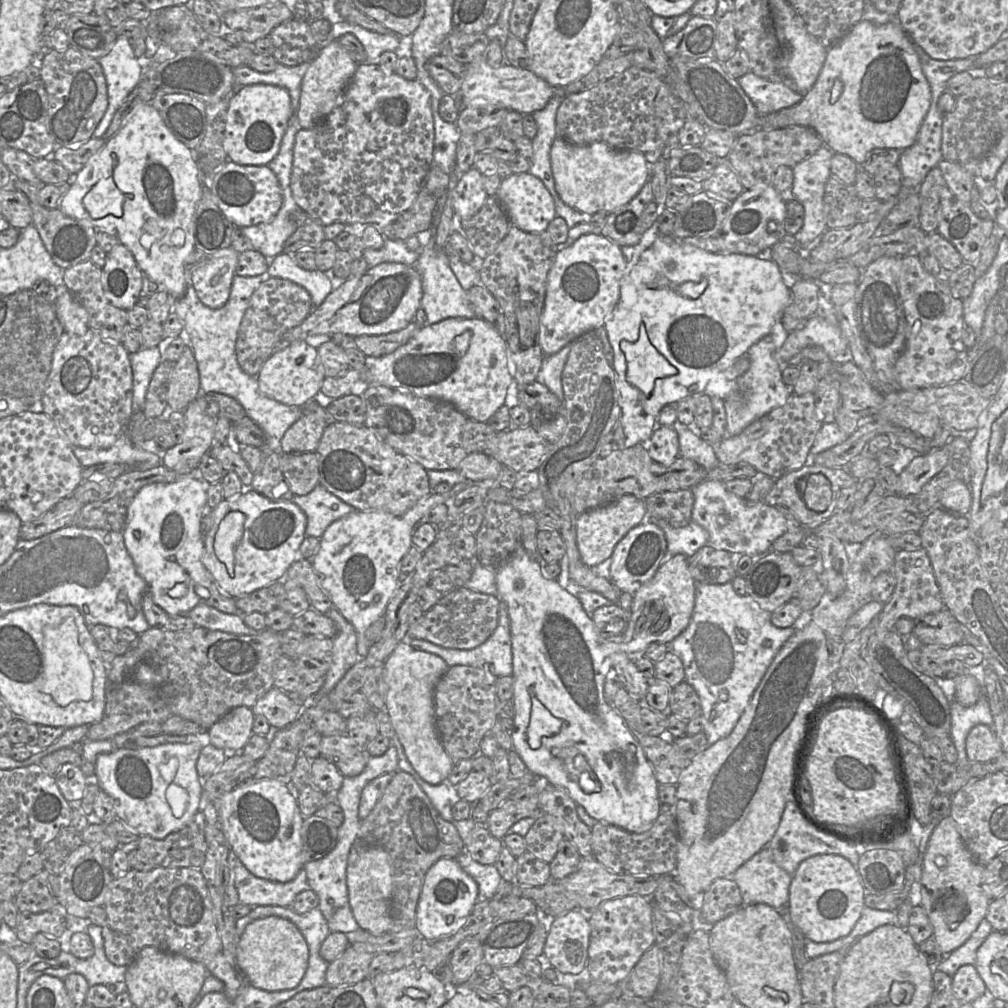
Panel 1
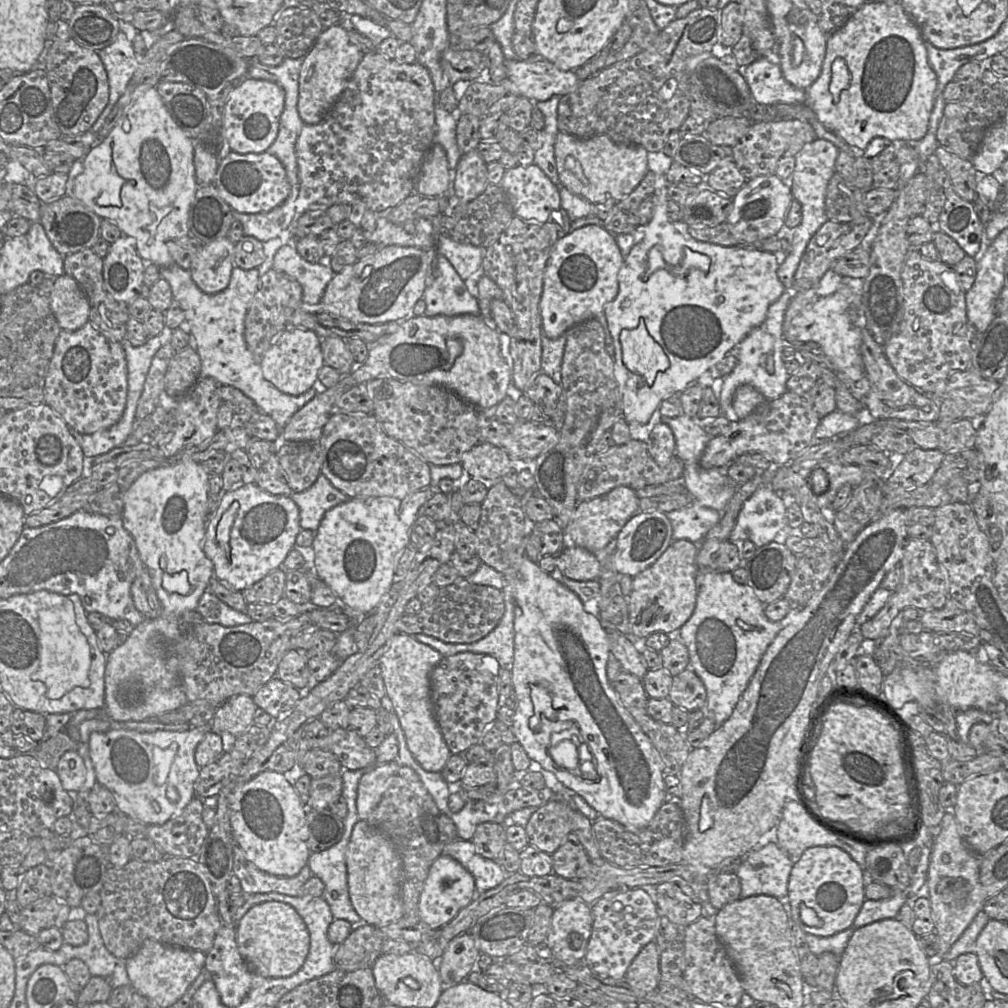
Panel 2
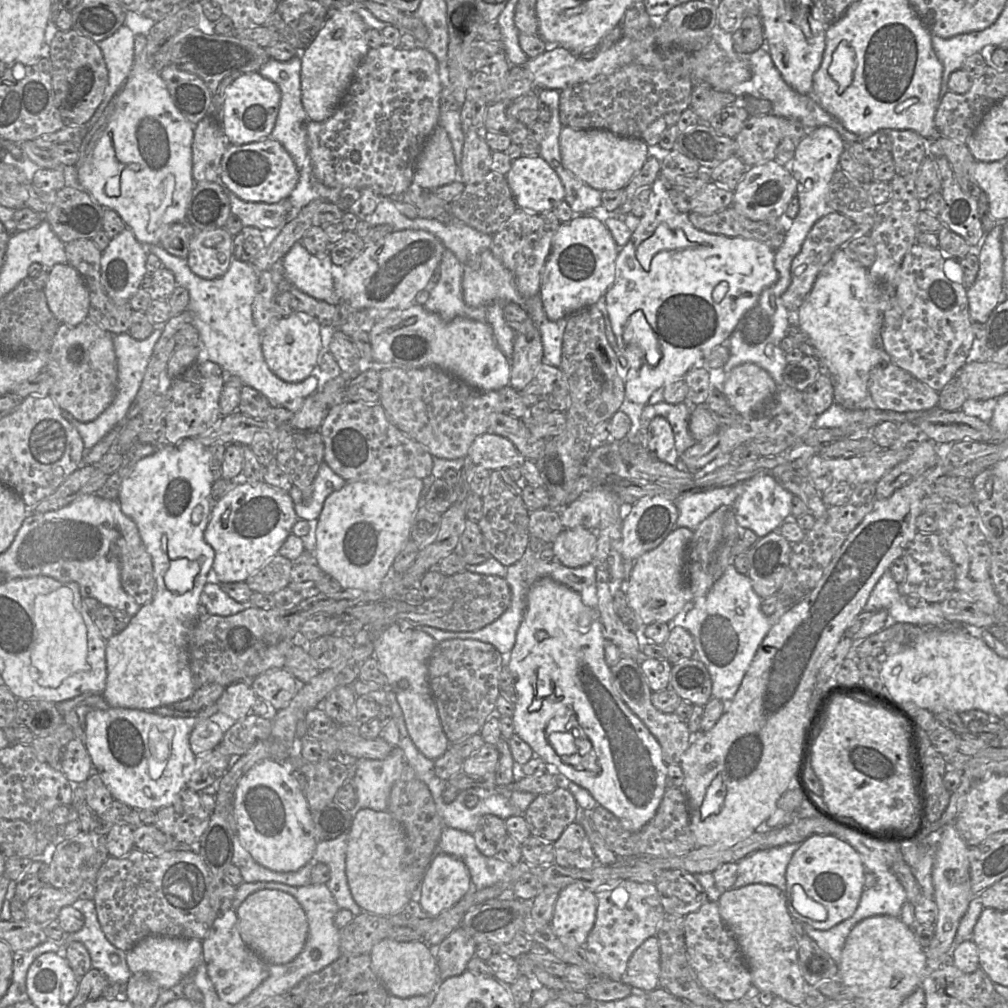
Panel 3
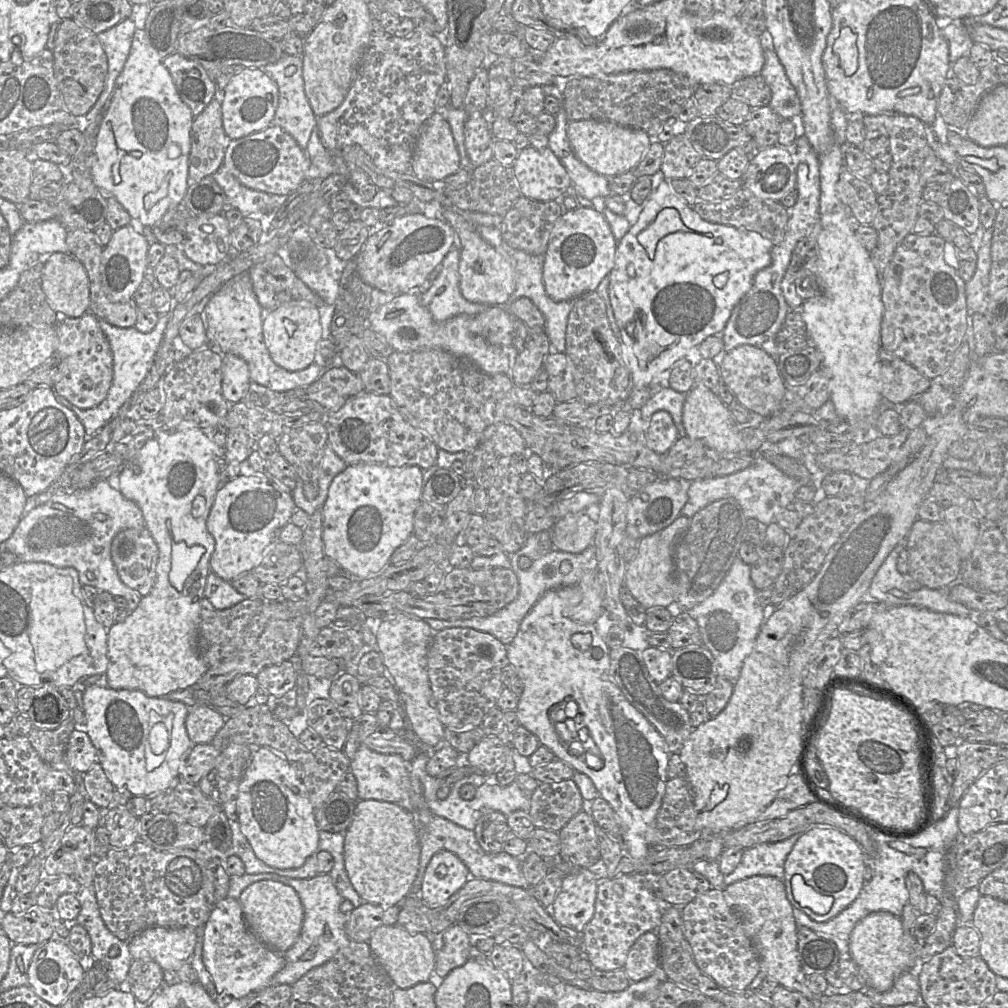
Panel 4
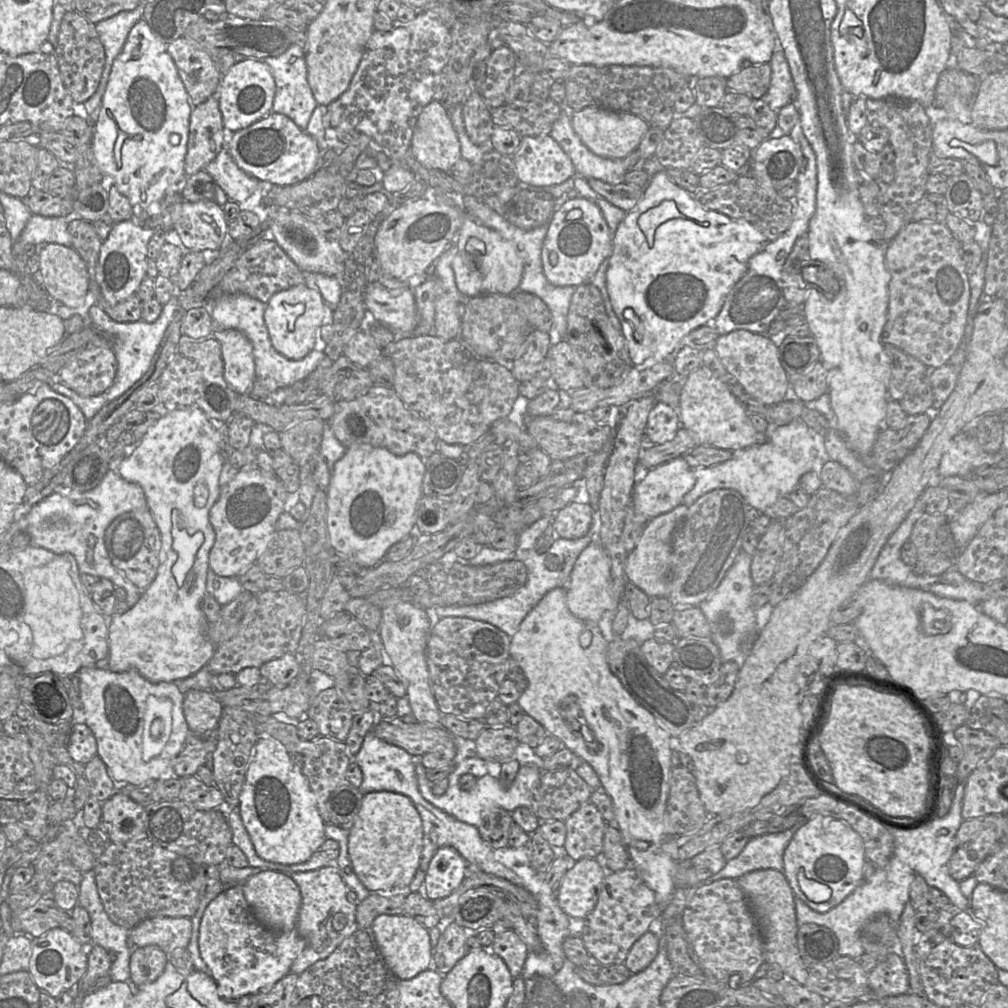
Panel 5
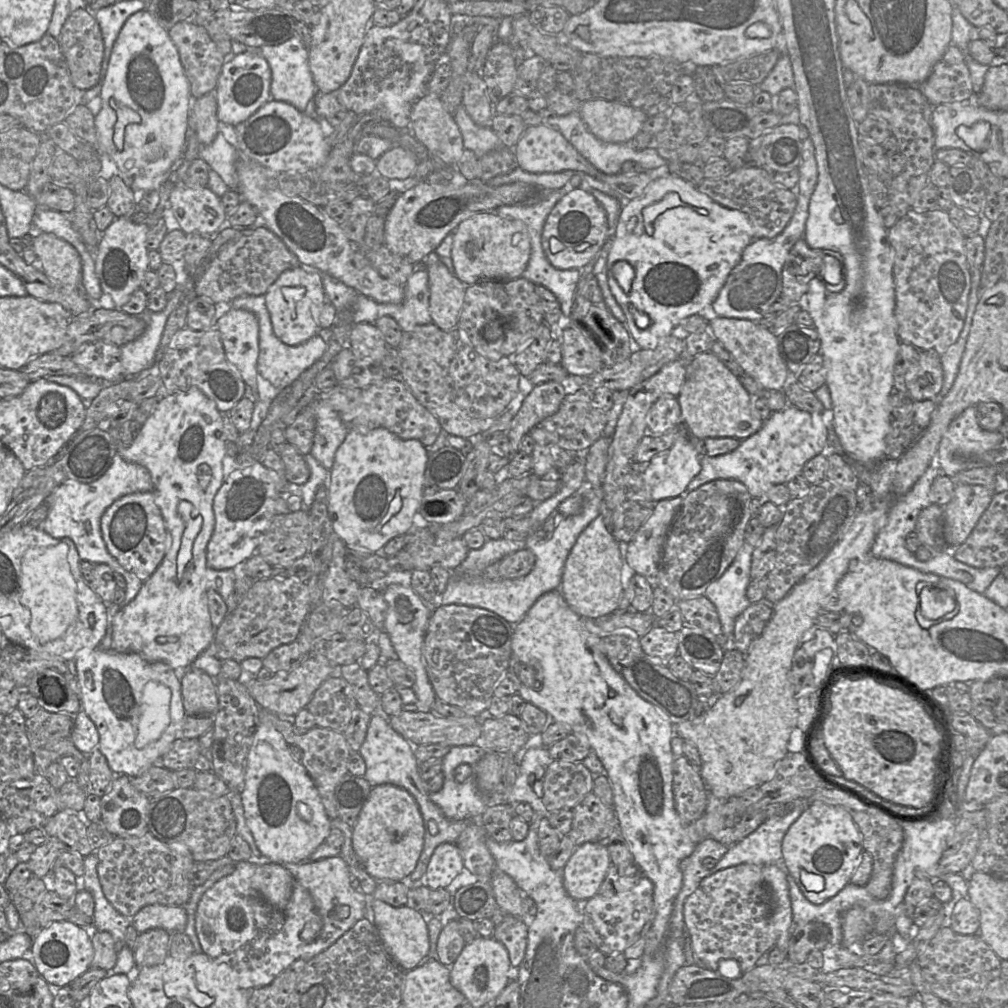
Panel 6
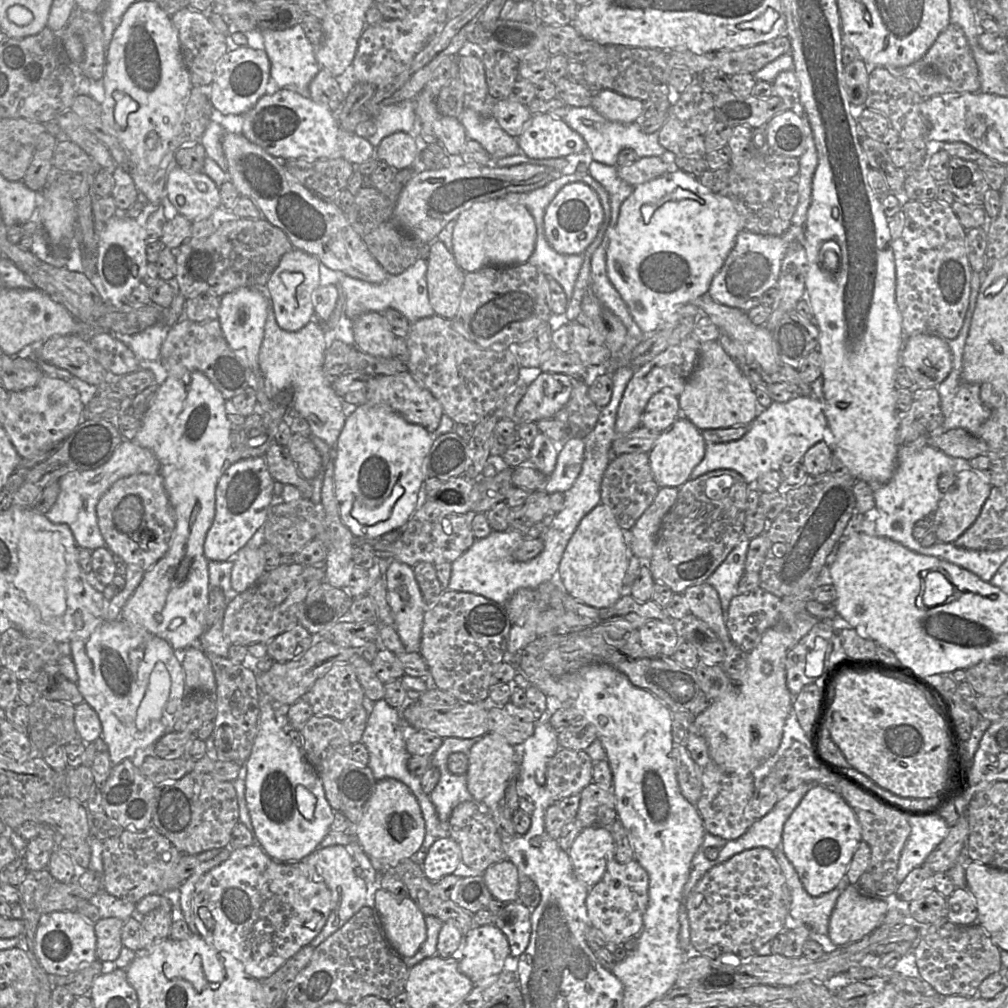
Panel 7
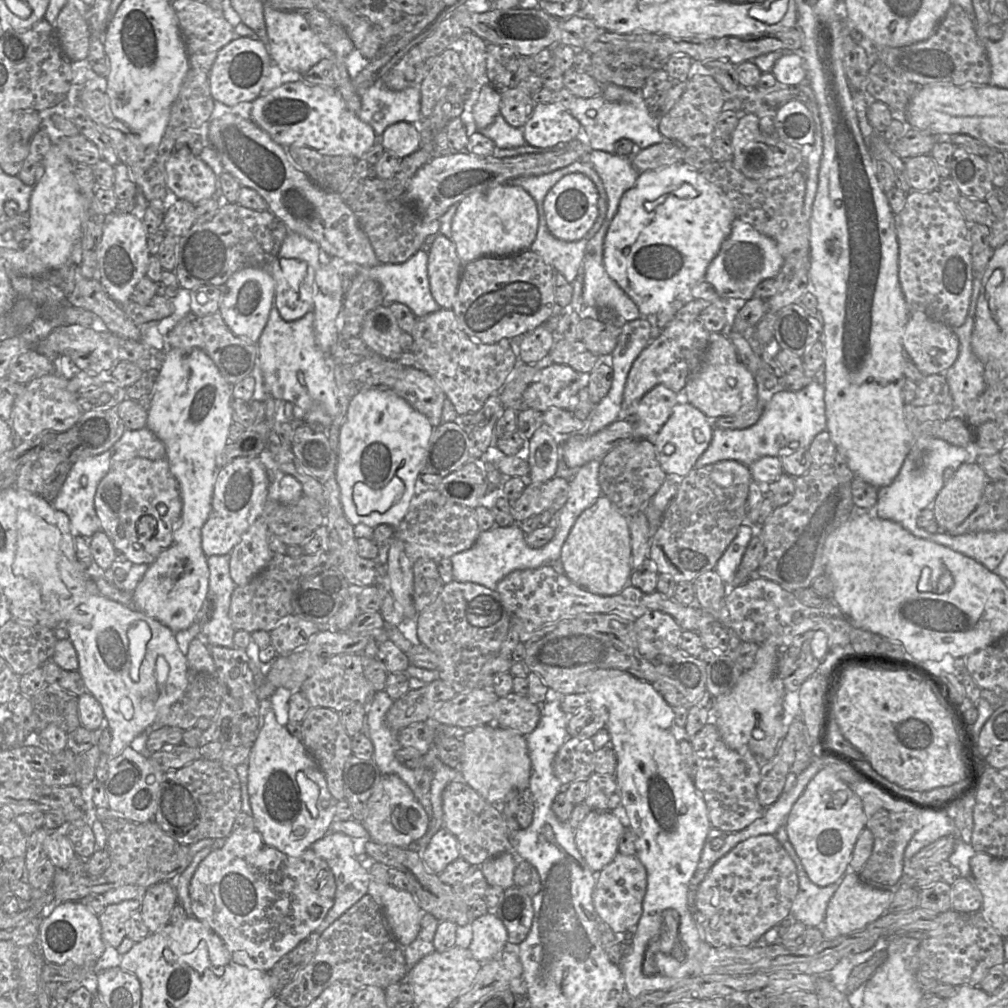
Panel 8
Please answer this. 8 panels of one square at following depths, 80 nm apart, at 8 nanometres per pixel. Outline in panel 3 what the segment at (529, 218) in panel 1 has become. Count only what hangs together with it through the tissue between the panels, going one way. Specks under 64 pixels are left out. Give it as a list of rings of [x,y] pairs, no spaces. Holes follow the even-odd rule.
[[[540,155],[515,159],[506,179],[517,207],[527,212],[553,210],[565,198],[561,179]]]

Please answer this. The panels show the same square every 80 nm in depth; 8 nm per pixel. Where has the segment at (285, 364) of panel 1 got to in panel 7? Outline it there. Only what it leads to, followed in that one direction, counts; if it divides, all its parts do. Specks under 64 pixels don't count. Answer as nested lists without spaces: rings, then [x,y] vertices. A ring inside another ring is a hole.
[[[295,248],[281,258],[264,290],[273,306],[277,324],[281,329],[295,332],[314,318],[314,292],[321,285],[319,265],[317,257]]]

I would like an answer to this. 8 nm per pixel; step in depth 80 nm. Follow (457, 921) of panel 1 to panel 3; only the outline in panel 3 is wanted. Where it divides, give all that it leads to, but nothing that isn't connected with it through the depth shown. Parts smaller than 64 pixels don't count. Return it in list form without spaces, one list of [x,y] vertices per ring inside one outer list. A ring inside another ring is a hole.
[[[435,854],[421,883],[419,903],[431,916],[459,902],[472,888],[468,868],[458,858],[447,854]]]

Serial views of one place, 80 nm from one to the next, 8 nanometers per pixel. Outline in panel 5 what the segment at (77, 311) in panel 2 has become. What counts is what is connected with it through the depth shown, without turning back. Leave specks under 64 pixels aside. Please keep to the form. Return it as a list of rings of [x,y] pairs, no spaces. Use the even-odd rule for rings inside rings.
[[[47,243],[37,247],[39,280],[46,292],[70,309],[82,309],[89,290],[86,264],[71,246]]]

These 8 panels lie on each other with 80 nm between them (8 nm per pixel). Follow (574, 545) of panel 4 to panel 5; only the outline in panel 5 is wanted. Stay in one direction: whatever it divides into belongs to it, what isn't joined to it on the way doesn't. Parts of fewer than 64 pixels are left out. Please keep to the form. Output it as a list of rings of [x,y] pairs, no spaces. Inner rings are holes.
[[[572,502],[558,511],[553,520],[554,534],[564,539],[585,536],[593,520],[593,509],[587,503]]]

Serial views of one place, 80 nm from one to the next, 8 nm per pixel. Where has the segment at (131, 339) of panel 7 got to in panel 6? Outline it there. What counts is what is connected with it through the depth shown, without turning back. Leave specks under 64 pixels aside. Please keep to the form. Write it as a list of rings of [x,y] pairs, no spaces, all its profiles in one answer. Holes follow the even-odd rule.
[[[175,289],[169,295],[168,303],[162,311],[142,315],[147,322],[145,331],[120,347],[122,378],[134,378],[144,369],[150,369],[155,363],[166,322],[180,299],[180,289]]]

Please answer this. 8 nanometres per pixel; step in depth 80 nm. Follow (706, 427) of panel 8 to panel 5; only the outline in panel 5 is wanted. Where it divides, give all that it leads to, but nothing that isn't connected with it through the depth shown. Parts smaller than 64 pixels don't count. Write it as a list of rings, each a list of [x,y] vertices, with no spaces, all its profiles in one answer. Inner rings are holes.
[[[675,458],[648,470],[645,478],[635,484],[631,505],[638,515],[650,520],[680,505],[695,481],[695,470],[689,466],[685,458]]]

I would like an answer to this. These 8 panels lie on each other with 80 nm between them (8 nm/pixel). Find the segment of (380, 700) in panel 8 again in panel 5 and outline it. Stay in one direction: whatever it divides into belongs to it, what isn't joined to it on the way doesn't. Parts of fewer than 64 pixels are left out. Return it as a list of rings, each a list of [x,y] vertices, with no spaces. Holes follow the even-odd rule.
[[[372,730],[366,734],[359,752],[355,755],[355,761],[363,774],[359,787],[363,794],[390,791],[403,794],[413,801],[415,801],[416,789],[421,794],[415,770],[415,757],[404,749],[379,739]]]

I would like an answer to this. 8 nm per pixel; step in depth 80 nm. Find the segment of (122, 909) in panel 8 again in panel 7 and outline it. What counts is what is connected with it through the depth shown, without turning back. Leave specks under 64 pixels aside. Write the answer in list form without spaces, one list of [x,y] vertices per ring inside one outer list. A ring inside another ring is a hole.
[[[100,918],[95,924],[97,960],[116,961],[122,942],[121,933],[124,922],[118,918]]]

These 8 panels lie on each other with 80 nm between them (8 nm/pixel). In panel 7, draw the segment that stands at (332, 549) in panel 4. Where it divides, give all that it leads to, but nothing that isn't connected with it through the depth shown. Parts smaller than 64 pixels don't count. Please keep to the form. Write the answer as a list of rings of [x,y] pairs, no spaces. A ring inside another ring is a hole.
[[[382,406],[351,407],[338,438],[334,460],[335,495],[343,524],[358,539],[378,539],[383,534],[402,529],[416,511],[423,483],[423,463],[435,440],[435,434],[423,426],[407,422]]]

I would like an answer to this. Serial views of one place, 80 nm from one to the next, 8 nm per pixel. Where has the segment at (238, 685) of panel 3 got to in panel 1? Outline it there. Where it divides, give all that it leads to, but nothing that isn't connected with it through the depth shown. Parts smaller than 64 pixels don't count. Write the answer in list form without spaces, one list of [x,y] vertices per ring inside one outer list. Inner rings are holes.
[[[238,706],[230,710],[226,715],[214,723],[207,731],[209,742],[216,748],[225,752],[225,759],[228,754],[241,753],[247,744],[250,736],[253,734],[254,713],[252,708],[246,706]]]

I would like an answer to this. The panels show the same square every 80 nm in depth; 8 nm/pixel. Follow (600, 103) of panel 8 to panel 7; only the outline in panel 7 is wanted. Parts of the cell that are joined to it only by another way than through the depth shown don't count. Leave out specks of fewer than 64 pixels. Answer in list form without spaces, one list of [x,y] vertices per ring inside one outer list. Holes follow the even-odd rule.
[[[552,98],[546,103],[548,113],[563,120],[584,139],[592,154],[592,160],[618,167],[619,152],[624,148],[630,148],[634,150],[638,158],[657,156],[661,157],[668,164],[674,165],[676,156],[661,146],[658,140],[658,133],[644,132],[639,121],[630,124],[612,122],[600,115],[591,105],[572,107],[557,98]]]

